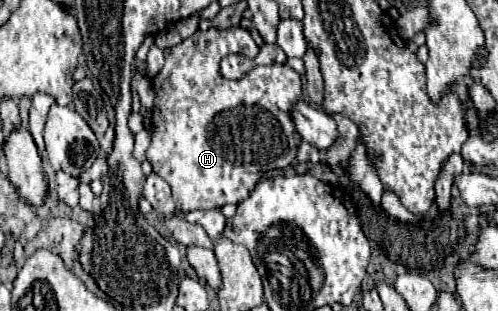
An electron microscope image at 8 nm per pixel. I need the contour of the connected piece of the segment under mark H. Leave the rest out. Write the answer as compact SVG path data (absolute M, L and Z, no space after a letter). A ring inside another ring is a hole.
M198 30L180 44L164 50L164 54L166 64L152 80L154 108L148 160L154 172L170 184L178 212L184 214L190 210L214 210L222 208L224 204L238 204L250 194L250 188L254 188L254 184L266 176L266 172L280 172L296 160L296 150L302 138L298 136L294 122L290 120L290 104L302 98L300 74L284 64L254 66L240 80L218 78L218 66L224 56L242 54L250 60L256 58L258 46L248 30Z

